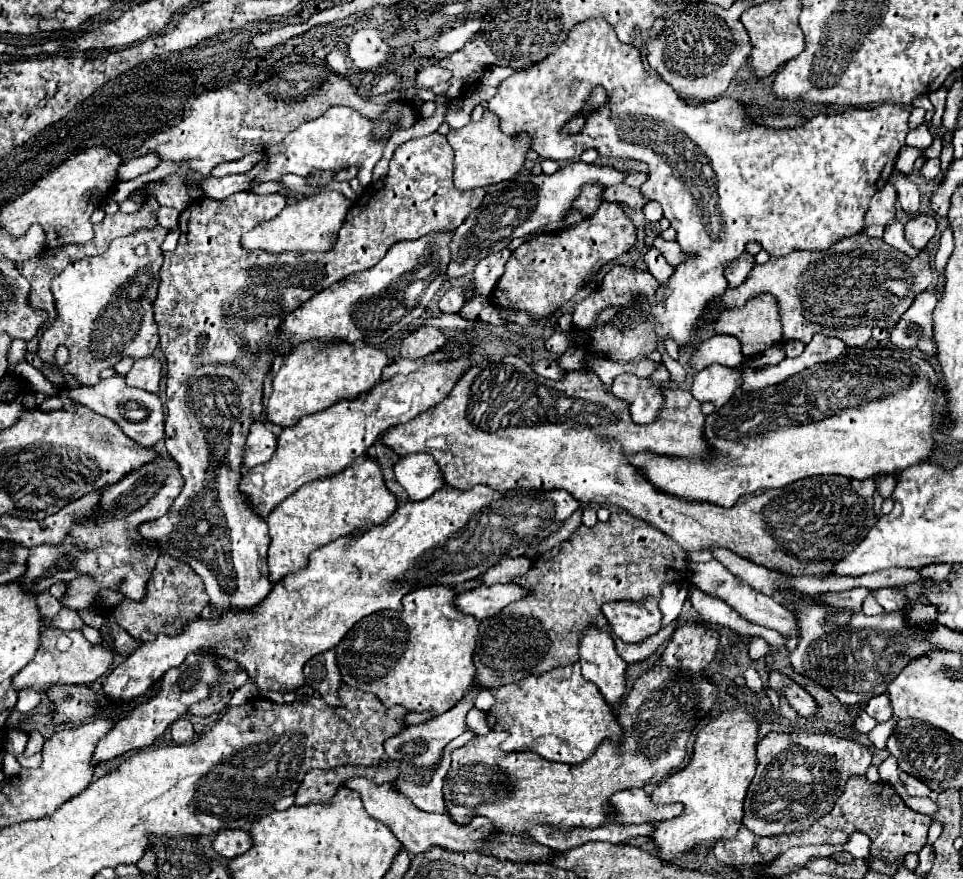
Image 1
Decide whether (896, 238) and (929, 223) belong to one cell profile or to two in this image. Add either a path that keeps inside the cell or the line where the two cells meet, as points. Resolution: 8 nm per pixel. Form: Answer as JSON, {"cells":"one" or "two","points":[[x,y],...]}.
{"cells":"two","points":[[904,222],[905,239],[907,239],[907,241],[909,241],[909,243],[911,243],[911,245],[920,252]]}

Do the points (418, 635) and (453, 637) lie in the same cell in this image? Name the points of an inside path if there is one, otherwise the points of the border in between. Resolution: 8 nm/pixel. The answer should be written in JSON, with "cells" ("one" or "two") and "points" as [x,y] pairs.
{"cells":"one","points":[[436,635]]}

